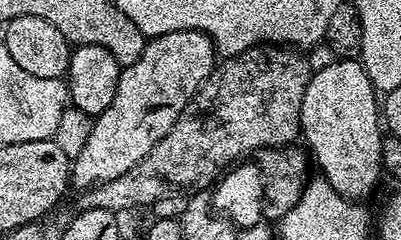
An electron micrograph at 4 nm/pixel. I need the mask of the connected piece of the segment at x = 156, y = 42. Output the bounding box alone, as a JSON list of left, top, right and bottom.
[70,30,217,190]

